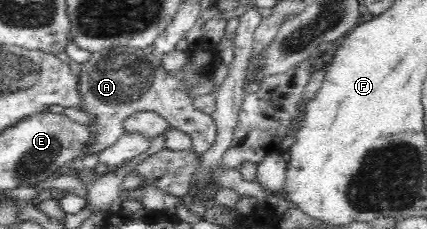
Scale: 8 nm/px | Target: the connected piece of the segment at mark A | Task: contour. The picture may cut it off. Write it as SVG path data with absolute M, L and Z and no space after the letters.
M204 39L187 47L187 53L185 64L169 73L162 67L160 58L144 49L122 46L92 52L88 60L80 64L80 104L77 107L91 119L91 124L86 126L90 141L76 158L64 166L75 168L87 156L98 156L105 148L111 147L124 132L123 120L142 111L155 112L165 118L170 127L190 136L193 140L191 150L199 155L204 154L216 140L216 121L193 105L198 95L192 89L213 73L214 64L220 57L216 48Z

